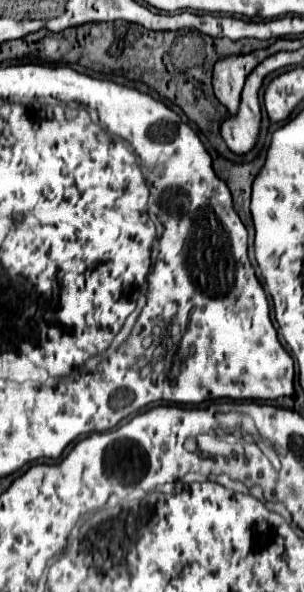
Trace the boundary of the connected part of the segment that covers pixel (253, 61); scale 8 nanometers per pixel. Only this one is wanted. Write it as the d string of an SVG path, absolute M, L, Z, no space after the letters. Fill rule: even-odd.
M247 53L247 55L229 55L221 57L213 67L213 91L215 97L229 109L229 113L237 111L239 95L245 83L245 75L255 69L255 65L263 59L263 55Z

